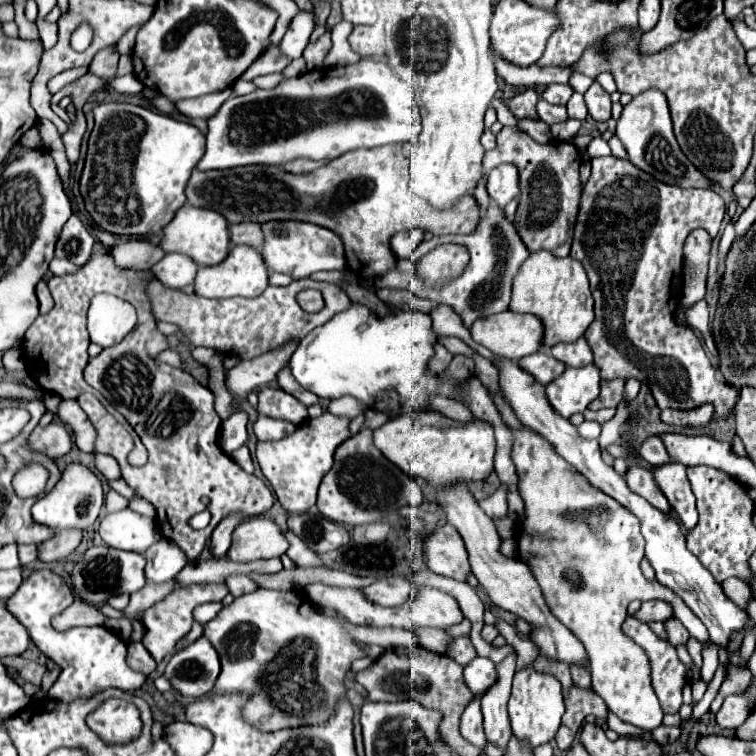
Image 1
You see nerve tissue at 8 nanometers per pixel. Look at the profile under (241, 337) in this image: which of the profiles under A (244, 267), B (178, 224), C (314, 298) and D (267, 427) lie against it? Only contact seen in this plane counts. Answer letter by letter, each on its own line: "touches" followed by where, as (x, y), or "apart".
A: touches (229, 297)
B: apart
C: touches (304, 309)
D: apart

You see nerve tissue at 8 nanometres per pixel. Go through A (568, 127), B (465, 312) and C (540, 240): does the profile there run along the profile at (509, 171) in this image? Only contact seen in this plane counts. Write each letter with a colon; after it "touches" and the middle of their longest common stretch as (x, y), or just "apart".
A: apart
B: touches (496, 205)
C: touches (516, 171)

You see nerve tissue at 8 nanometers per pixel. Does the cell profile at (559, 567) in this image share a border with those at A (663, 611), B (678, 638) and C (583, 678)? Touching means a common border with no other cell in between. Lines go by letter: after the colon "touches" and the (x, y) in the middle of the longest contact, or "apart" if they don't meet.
A: touches (665, 600)
B: touches (682, 624)
C: touches (590, 678)

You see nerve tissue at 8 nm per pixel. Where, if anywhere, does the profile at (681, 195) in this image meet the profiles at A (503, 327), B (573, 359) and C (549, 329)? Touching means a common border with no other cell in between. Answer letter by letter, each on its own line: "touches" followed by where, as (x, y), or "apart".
A: apart
B: touches (589, 347)
C: touches (589, 288)

